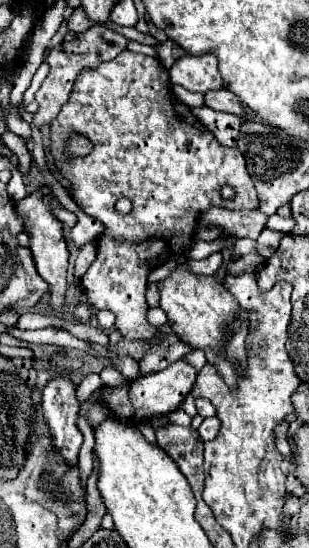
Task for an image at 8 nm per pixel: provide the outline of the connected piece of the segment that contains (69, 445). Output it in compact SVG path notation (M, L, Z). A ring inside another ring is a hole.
M56 376L50 378L42 390L42 410L44 410L44 418L50 426L50 434L54 440L54 446L62 452L62 456L68 460L68 464L76 464L78 462L78 450L82 446L82 432L76 426L78 420L78 408L80 402L76 398L76 384L68 378L68 376Z

